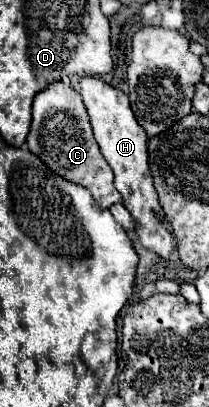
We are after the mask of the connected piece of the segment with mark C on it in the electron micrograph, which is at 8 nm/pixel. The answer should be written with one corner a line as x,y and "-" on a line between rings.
58,80
34,98
28,148
36,156
40,156
42,162
58,176
88,188
102,208
110,208
112,204
122,202
120,192
112,184
112,170
94,140
82,96
70,86
70,82

